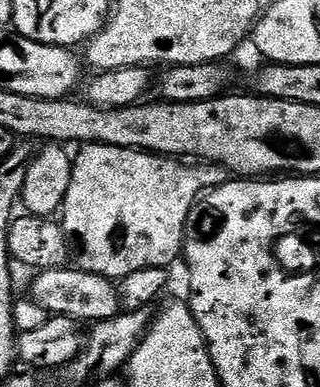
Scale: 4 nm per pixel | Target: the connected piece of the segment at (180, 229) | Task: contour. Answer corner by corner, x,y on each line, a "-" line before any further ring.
89,143
78,148
79,156
74,156
71,165
71,180
69,181
69,193
65,197
61,208
61,222
63,232
66,233
69,240
69,251
73,256
73,263
78,270
97,273
101,277
112,281
118,281
129,277
129,273
137,273
137,269
149,269
150,267
170,268
171,262
180,258
183,244
185,242
185,221
189,217
189,209
204,193
213,187
218,187
224,182
225,171
219,165
195,165
199,167
190,167
190,162
180,161
175,157
166,155
157,155
149,151
140,151
133,147
114,147
108,143

